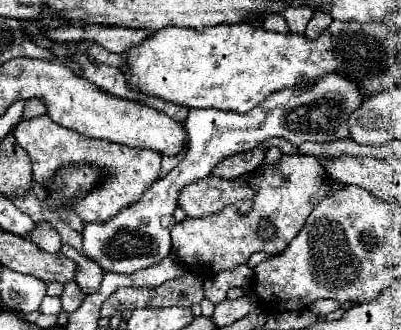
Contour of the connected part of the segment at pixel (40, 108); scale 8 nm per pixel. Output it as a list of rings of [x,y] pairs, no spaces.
[[[27,100],[25,108],[23,108],[23,120],[31,120],[31,118],[37,118],[37,116],[43,116],[43,114],[45,114],[43,102],[39,102],[39,100]]]

